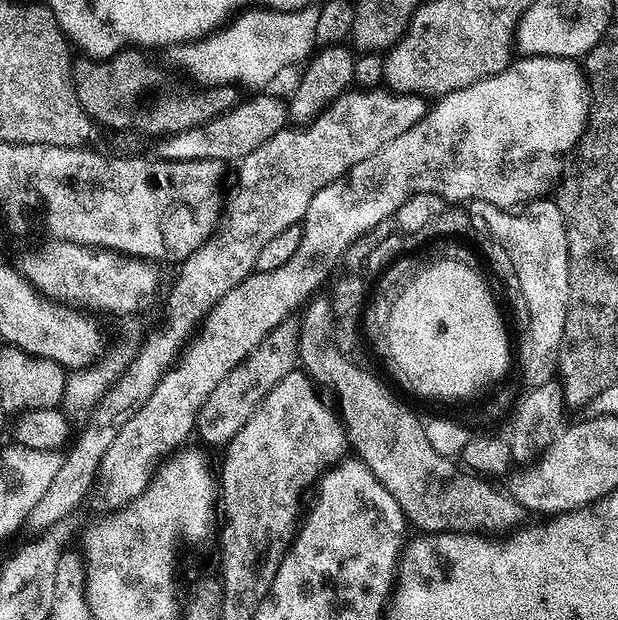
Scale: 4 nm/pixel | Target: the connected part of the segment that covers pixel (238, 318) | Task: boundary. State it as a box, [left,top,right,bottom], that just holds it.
[99,55,589,505]

